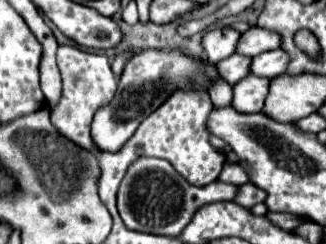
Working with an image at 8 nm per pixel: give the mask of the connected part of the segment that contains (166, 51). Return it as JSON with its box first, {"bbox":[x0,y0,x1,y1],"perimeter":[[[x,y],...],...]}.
{"bbox":[93,48,221,152],"perimeter":[[[149,48],[133,54],[125,64],[113,102],[103,106],[93,118],[93,142],[99,146],[99,150],[117,152],[133,136],[137,126],[173,92],[181,88],[197,88],[207,92],[217,80],[221,80],[221,76],[215,68],[215,62],[207,60],[205,56],[195,58],[183,48]]]}

